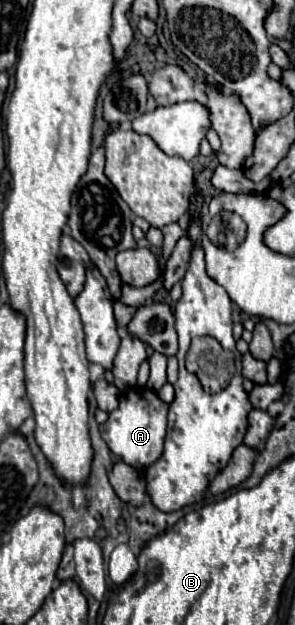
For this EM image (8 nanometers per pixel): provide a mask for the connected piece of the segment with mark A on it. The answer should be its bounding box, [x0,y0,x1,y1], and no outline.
[100,387,168,471]

